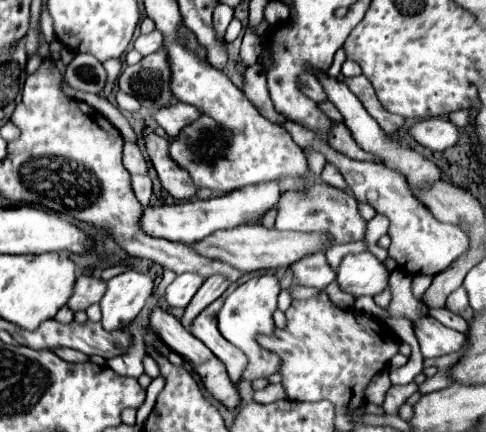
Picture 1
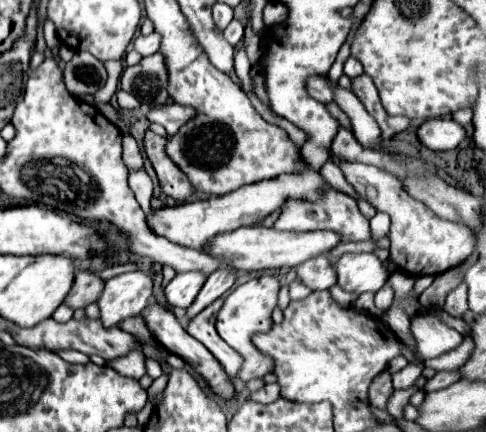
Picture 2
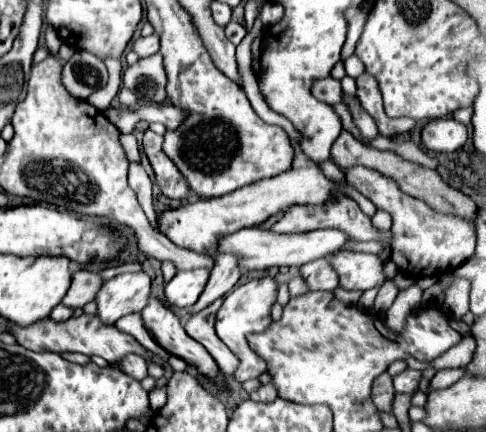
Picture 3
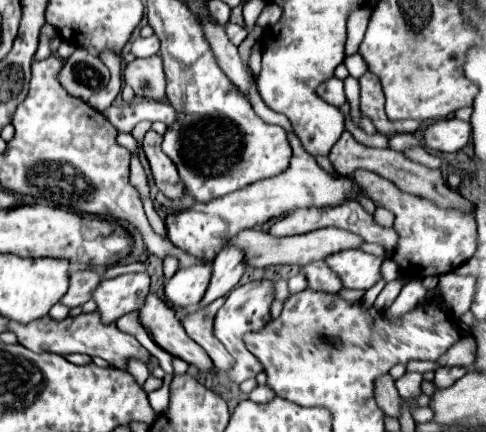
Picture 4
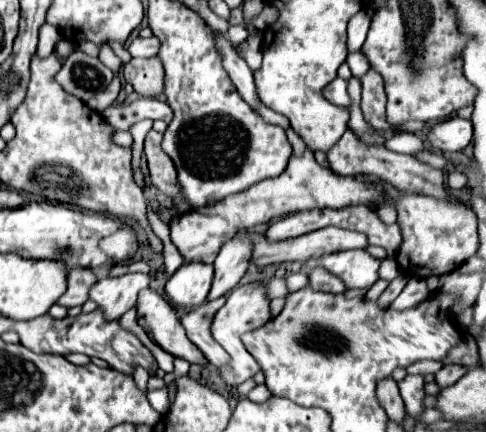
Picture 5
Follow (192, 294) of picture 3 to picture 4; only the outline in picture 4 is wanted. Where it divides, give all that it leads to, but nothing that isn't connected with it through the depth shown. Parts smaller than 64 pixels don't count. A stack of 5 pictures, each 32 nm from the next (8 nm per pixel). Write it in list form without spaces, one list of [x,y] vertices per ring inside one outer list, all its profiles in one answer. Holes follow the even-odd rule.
[[[192,266],[178,270],[168,282],[166,282],[166,298],[172,306],[182,308],[194,308],[202,300],[208,280],[210,280],[212,268],[210,266]]]

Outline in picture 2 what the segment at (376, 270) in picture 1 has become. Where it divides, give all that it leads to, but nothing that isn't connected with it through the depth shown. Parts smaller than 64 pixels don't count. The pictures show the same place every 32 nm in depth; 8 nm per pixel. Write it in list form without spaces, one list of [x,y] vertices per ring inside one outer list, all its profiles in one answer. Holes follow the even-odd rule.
[[[344,254],[338,264],[338,286],[346,292],[378,292],[386,280],[388,270],[386,264],[378,260],[376,254]]]

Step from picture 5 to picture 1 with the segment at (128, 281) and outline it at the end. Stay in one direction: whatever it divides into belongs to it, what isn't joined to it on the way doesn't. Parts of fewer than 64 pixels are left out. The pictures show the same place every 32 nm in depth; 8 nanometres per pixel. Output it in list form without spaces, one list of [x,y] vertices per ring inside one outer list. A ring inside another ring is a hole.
[[[128,270],[108,280],[108,290],[100,300],[102,326],[108,332],[124,330],[144,308],[152,290],[152,278],[134,270]]]

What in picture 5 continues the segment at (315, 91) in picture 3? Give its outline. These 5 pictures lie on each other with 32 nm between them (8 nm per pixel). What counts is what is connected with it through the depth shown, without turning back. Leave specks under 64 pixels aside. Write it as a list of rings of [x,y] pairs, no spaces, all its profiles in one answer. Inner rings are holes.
[[[334,78],[326,88],[322,90],[324,98],[336,106],[350,106],[350,96],[348,96],[348,82],[342,78]]]

